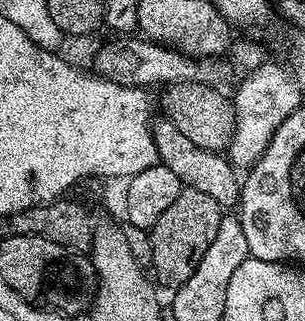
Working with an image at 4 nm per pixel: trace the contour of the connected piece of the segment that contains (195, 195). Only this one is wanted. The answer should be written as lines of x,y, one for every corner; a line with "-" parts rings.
184,186
181,194
177,194
177,199
173,201
173,206
169,206
169,210
165,210
165,214
161,214
161,218
157,218
155,225
149,229
154,279
160,285
168,284
171,290
189,282
193,270
197,270
197,262
205,258
205,250
209,250
213,238
217,238
217,229
221,227
224,215
224,205
218,204
210,194

